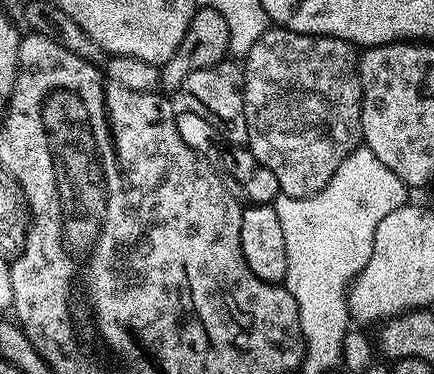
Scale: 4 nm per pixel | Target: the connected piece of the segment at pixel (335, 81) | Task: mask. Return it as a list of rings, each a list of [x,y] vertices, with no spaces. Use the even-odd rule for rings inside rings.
[[[270,26],[244,57],[247,147],[271,174],[275,174],[281,195],[291,198],[314,196],[331,182],[331,174],[339,170],[339,162],[362,143],[358,59],[358,49],[337,36],[308,36],[280,26]]]

